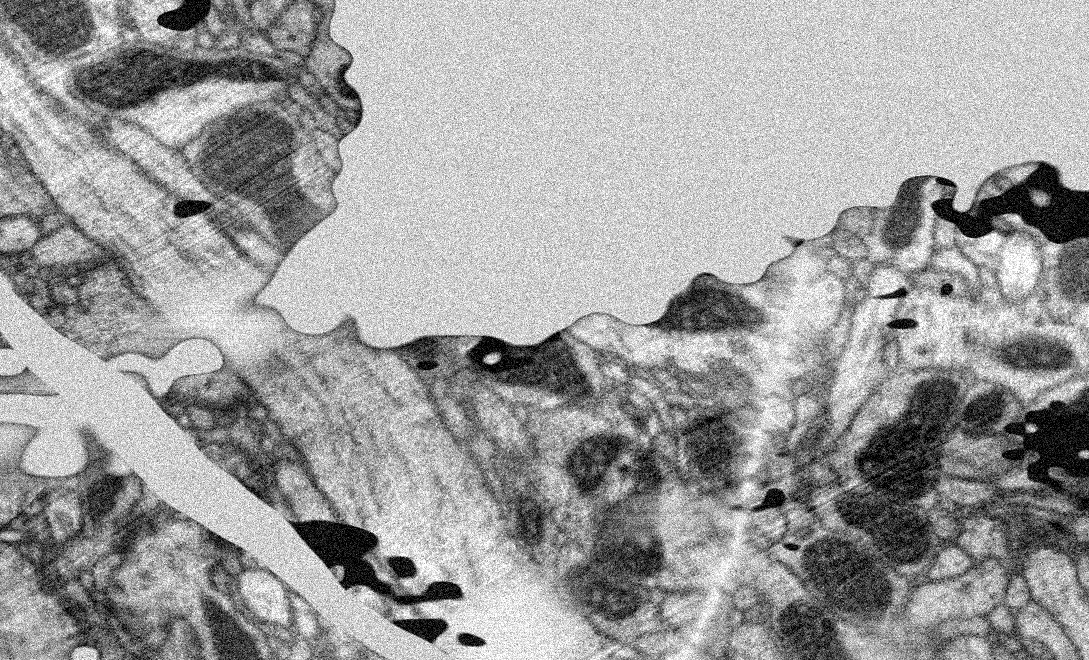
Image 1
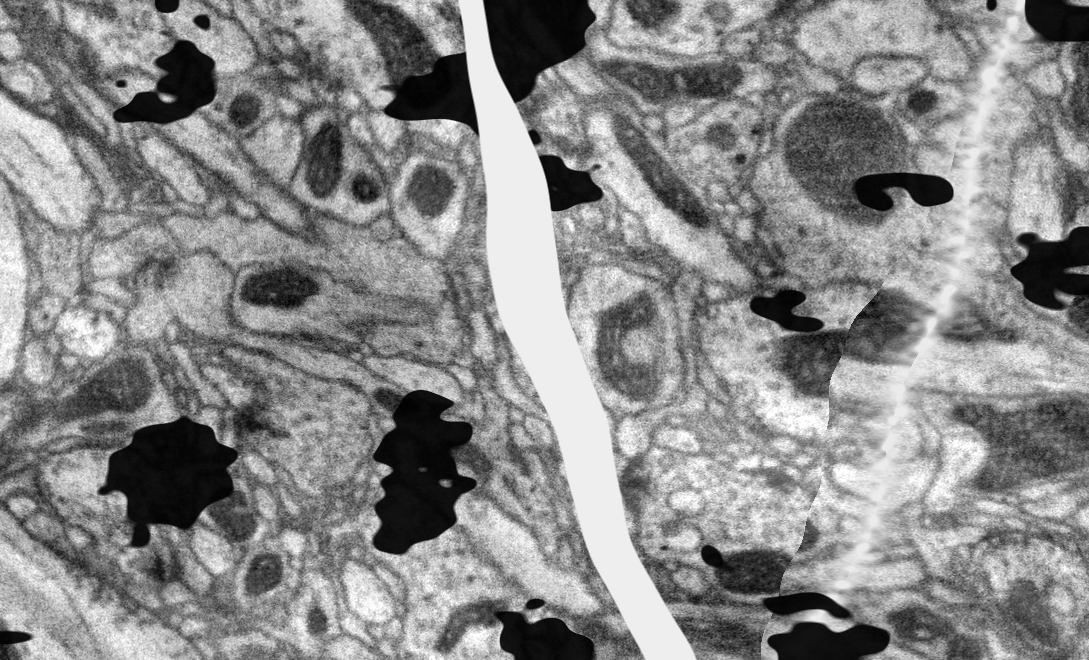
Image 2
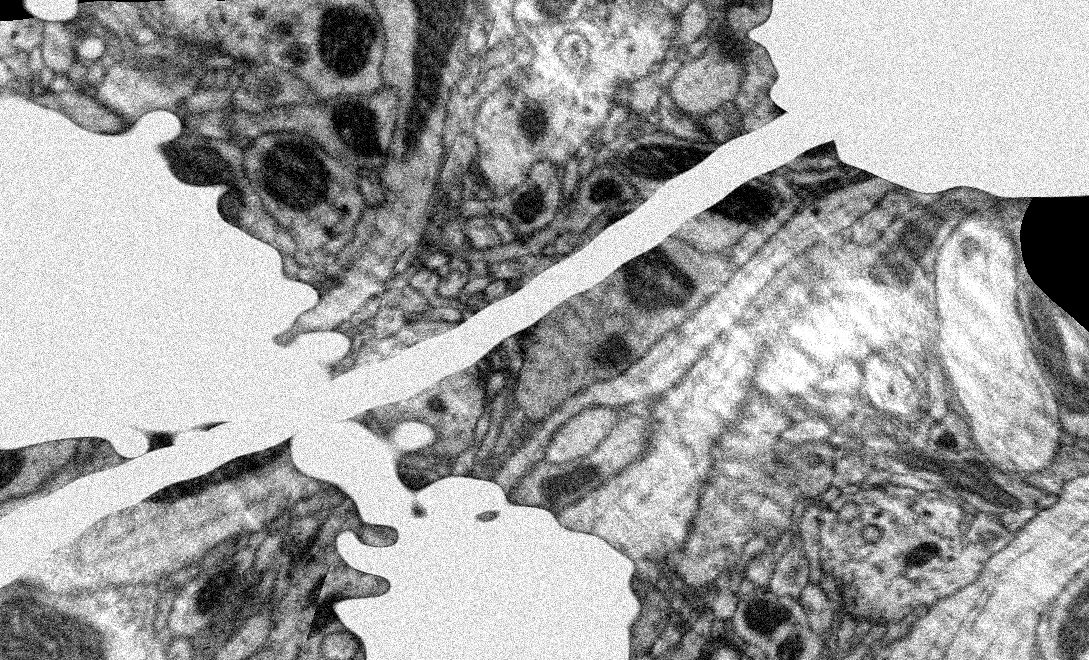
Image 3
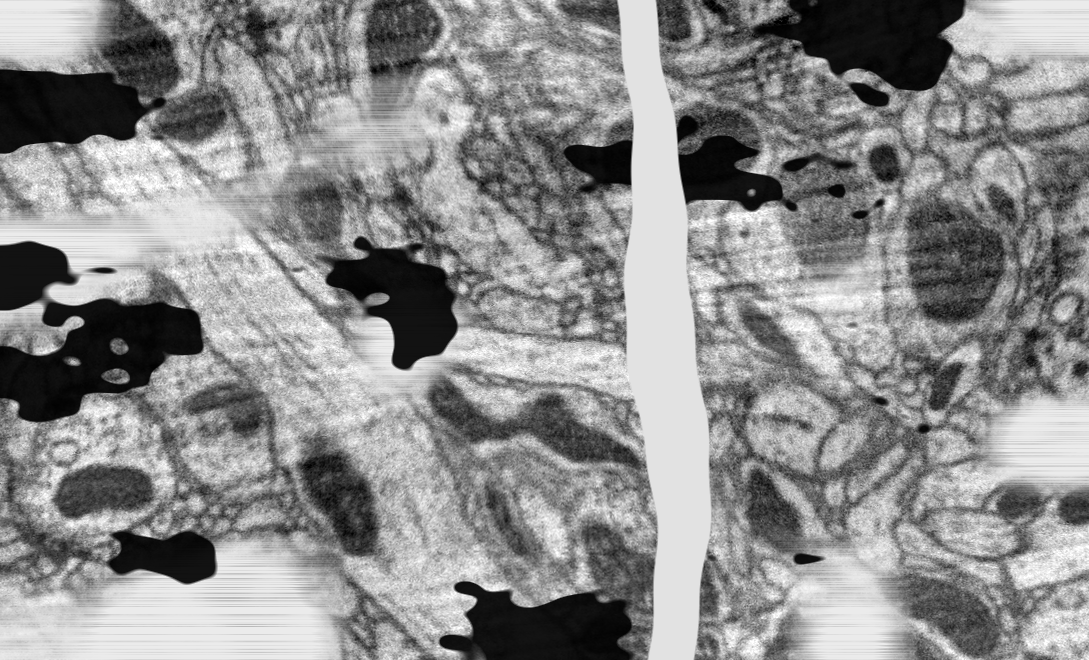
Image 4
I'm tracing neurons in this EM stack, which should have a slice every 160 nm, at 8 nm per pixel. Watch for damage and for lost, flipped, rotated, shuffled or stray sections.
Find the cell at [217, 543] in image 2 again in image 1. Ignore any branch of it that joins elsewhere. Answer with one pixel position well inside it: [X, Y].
[64, 514]

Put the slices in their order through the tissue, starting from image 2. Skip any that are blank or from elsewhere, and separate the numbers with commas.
2, 3, 1, 4

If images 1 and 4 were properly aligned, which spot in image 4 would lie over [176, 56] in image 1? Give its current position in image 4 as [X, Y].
[240, 89]

